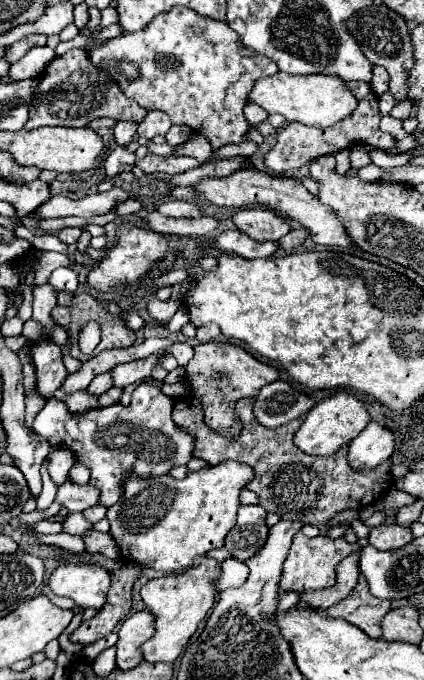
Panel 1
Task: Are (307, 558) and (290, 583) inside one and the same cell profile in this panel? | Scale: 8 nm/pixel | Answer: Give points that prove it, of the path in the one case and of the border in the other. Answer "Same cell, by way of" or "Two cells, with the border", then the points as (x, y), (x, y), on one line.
Same cell, by way of (293, 573)

